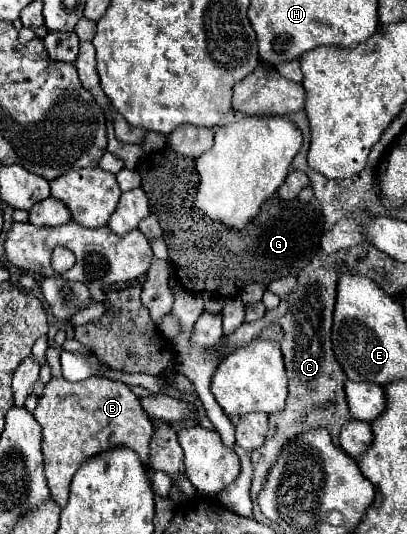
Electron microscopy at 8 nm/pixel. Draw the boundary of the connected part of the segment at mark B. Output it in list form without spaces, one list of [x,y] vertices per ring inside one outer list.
[[[94,375],[78,383],[66,381],[64,377],[52,377],[44,385],[44,393],[38,397],[34,417],[42,427],[42,453],[48,489],[60,507],[68,501],[68,487],[76,469],[96,453],[116,445],[126,445],[140,455],[142,463],[148,463],[152,421],[144,413],[140,399],[122,381],[102,375]]]

